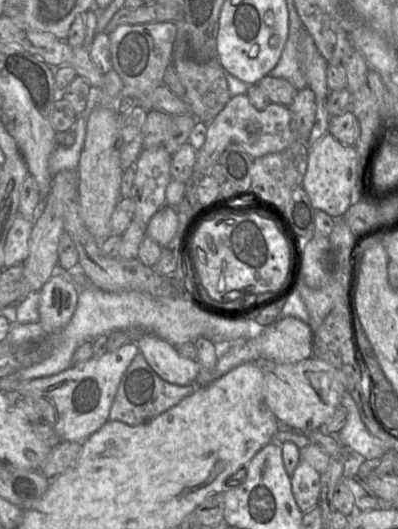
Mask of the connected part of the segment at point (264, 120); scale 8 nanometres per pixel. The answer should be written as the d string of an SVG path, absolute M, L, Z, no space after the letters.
M246 94L231 97L218 115L207 124L203 146L197 150L194 170L208 173L231 144L241 146L253 159L270 153L281 152L291 146L296 137L291 129L291 114L287 106L270 103L265 109L257 110Z

